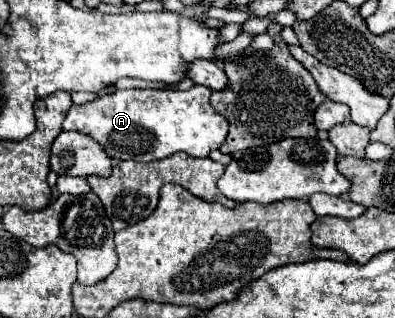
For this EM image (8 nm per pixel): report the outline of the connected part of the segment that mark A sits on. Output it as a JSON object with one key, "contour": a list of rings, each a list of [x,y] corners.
{"contour":[[[194,85],[188,91],[114,91],[86,105],[72,105],[64,119],[64,129],[90,135],[116,161],[158,161],[180,151],[194,157],[208,157],[228,135],[228,121],[212,107],[210,93],[212,91],[202,85]]]}

